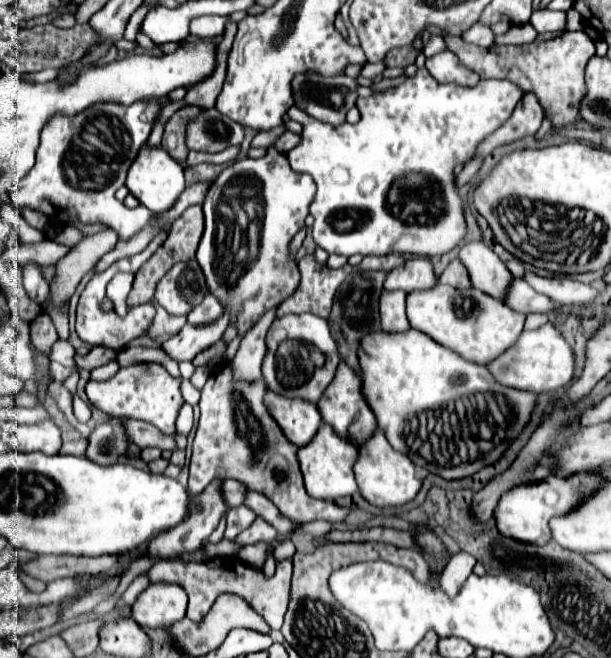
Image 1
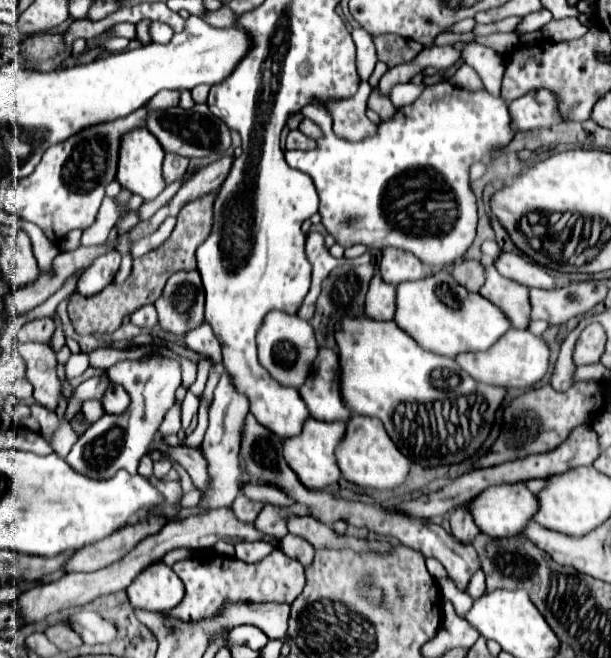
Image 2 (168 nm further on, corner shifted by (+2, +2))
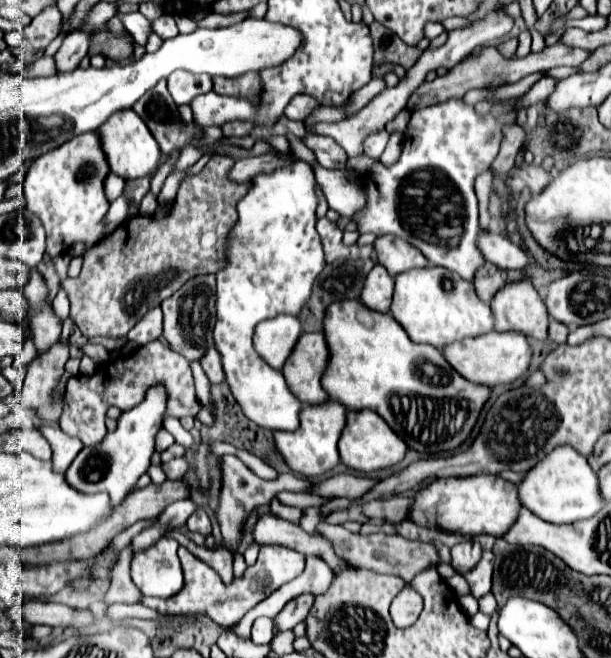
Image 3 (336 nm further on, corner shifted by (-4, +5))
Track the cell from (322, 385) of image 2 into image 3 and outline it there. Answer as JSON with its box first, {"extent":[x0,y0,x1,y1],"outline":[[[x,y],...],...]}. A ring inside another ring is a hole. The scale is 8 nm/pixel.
{"extent":[282,333,328,405],"outline":[[[302,333],[292,357],[288,357],[282,373],[288,387],[300,401],[318,405],[328,401],[328,393],[322,389],[320,377],[328,363],[328,347],[322,333]]]}

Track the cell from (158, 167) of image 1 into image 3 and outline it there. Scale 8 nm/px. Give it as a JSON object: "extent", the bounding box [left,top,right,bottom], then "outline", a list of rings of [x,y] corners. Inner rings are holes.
{"extent":[96,109,162,179],"outline":[[[126,109],[124,113],[114,113],[106,121],[106,125],[96,129],[96,133],[100,133],[100,145],[104,145],[104,155],[108,155],[110,171],[120,175],[122,179],[136,179],[148,175],[162,157],[162,151],[152,133],[148,131],[146,123],[130,109]]]}

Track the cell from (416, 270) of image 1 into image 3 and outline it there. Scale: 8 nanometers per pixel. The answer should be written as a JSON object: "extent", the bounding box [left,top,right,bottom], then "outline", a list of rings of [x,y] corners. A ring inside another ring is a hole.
{"extent":[374,235,430,277],"outline":[[[392,235],[376,237],[374,249],[378,255],[378,263],[384,265],[388,269],[388,273],[392,273],[392,277],[396,277],[398,273],[404,273],[408,269],[430,265],[428,259],[424,259],[416,247],[412,247],[408,241],[400,241],[398,237],[392,237]]]}

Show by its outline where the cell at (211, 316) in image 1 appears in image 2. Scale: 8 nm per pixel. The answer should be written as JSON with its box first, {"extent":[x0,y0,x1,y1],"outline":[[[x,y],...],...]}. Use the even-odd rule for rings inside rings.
{"extent":[184,320,222,362],"outline":[[[206,320],[198,328],[186,332],[184,342],[188,344],[190,350],[198,352],[200,356],[208,356],[214,362],[222,360],[222,348],[220,348],[220,344],[218,344],[218,340],[216,340],[210,324],[206,324]]]}

